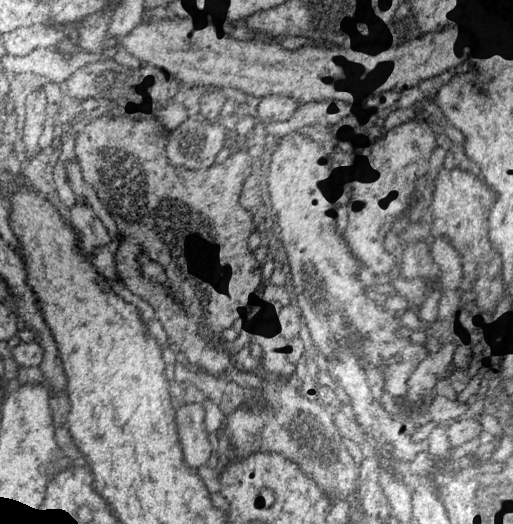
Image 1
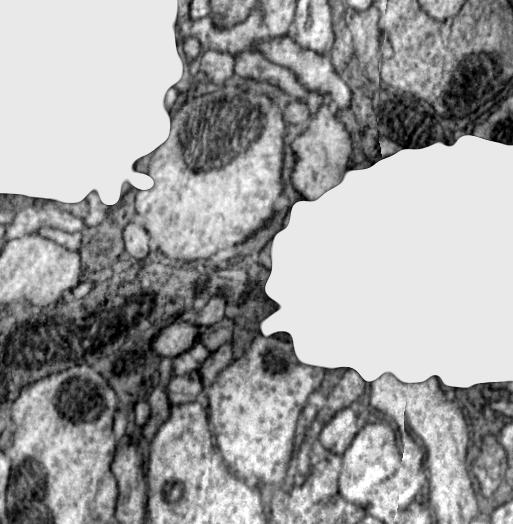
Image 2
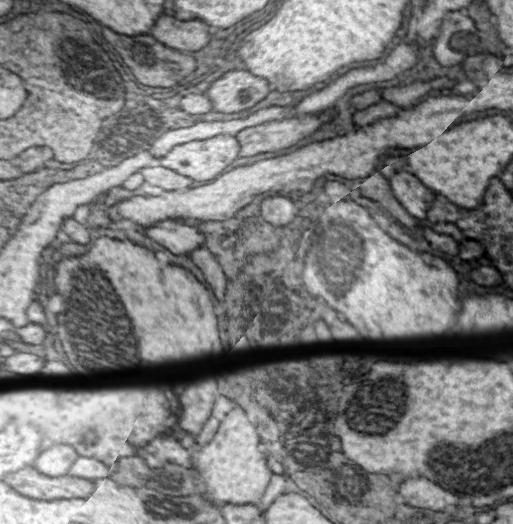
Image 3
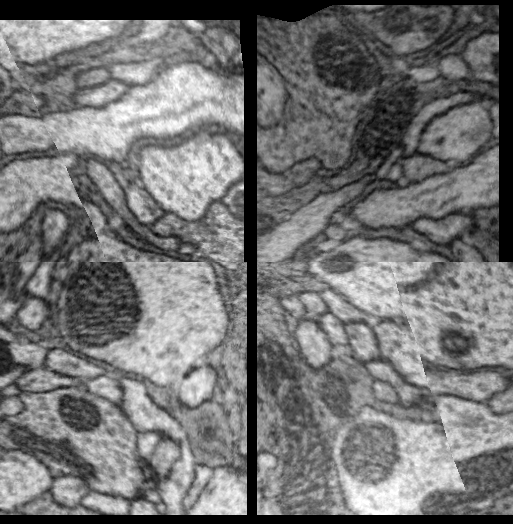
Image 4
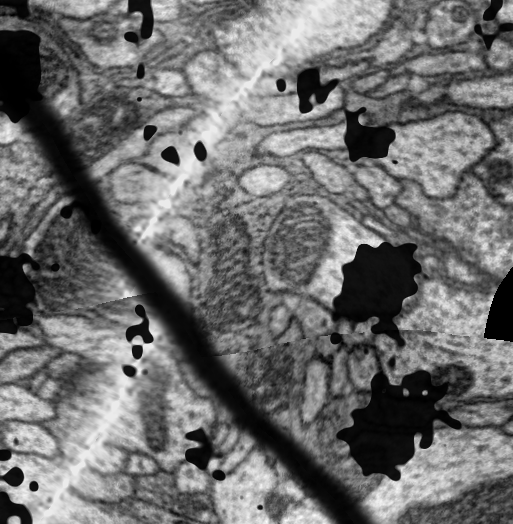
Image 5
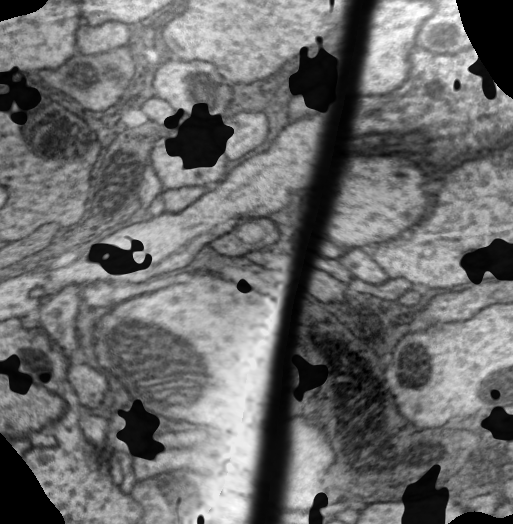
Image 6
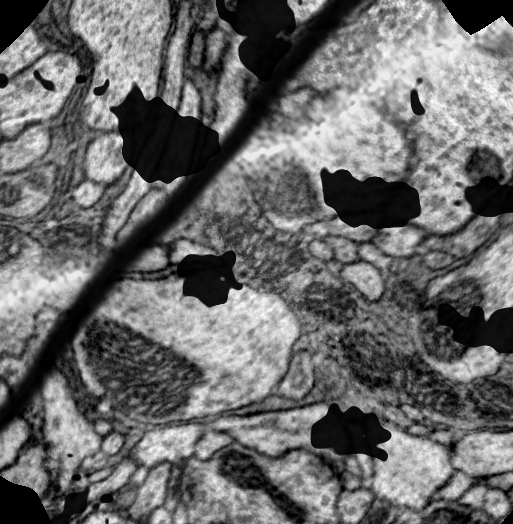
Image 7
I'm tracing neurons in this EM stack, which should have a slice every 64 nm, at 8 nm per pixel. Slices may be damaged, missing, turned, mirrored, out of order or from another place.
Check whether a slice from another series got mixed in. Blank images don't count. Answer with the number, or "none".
1

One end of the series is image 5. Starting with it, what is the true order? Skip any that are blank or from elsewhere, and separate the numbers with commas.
5, 7, 3, 4, 2, 6

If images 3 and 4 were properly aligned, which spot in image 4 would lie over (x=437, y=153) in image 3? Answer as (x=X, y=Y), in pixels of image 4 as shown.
(x=163, y=168)

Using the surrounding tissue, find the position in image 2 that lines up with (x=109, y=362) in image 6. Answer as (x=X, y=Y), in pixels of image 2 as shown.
(x=228, y=100)

